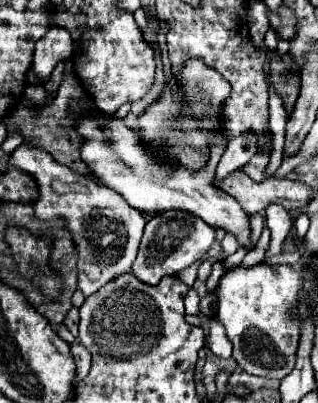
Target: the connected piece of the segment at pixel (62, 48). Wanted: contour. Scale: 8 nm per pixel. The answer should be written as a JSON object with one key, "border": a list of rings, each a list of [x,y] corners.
{"border":[[[51,27],[43,39],[37,41],[35,57],[33,57],[33,73],[37,77],[35,83],[43,85],[49,81],[55,65],[59,61],[69,61],[73,53],[73,41],[69,31],[61,27]]]}

